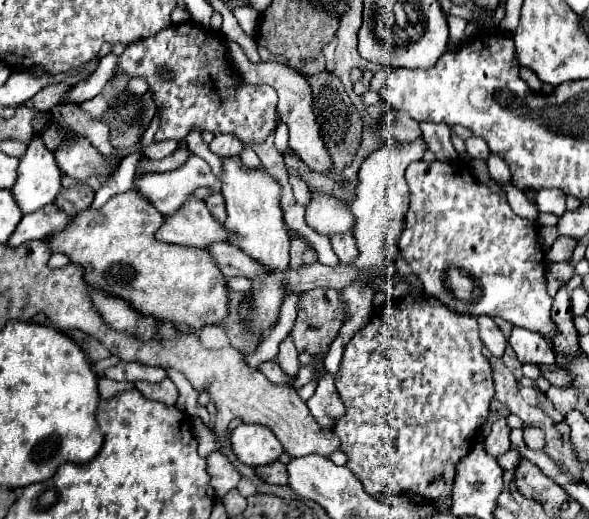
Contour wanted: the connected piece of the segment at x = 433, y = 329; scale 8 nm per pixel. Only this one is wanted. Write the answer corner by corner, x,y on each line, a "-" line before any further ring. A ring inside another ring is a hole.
409,294
401,300
391,302
385,310
377,310
369,322
369,326
361,328
345,346
341,366
339,366
339,376
335,380
337,394
341,402
345,404
345,414
337,420
337,426
333,432
337,434
341,446
339,450
347,454
347,468
355,474
355,478
363,484
363,488
373,496
379,498
381,494
387,496
419,496
425,502
433,502
437,498
445,498
451,494
453,484
455,484
455,474
457,474
457,464
469,454
481,426
489,418
489,404
495,396
495,386
493,386
493,370
489,360
483,356
483,342
479,338
479,326
475,318
451,312
445,308
437,298
427,298
425,294

